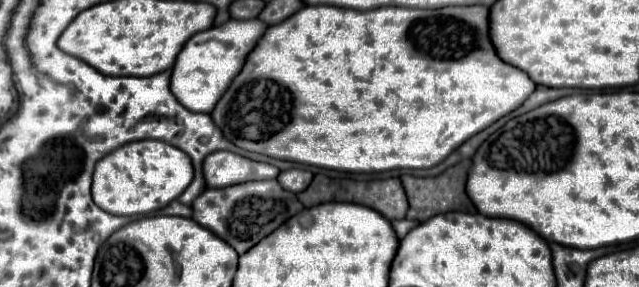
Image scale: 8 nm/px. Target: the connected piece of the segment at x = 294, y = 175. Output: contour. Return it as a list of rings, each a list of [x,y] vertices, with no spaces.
[[[291,168],[291,170],[281,172],[277,180],[279,180],[279,184],[281,184],[285,190],[299,194],[299,192],[303,192],[303,190],[311,184],[311,178],[313,178],[313,174],[311,174],[309,170]]]

